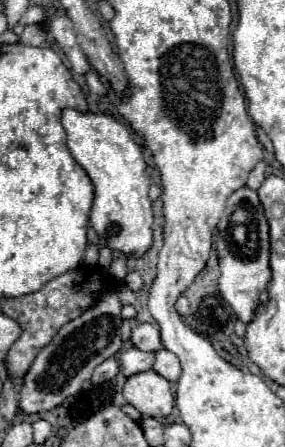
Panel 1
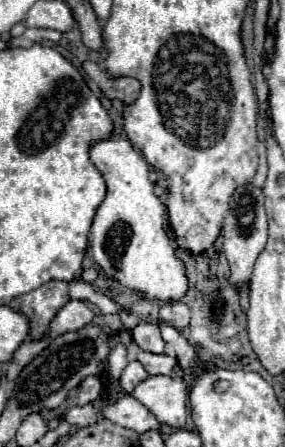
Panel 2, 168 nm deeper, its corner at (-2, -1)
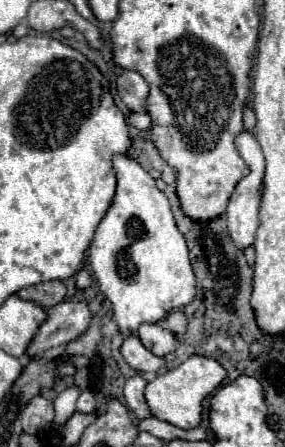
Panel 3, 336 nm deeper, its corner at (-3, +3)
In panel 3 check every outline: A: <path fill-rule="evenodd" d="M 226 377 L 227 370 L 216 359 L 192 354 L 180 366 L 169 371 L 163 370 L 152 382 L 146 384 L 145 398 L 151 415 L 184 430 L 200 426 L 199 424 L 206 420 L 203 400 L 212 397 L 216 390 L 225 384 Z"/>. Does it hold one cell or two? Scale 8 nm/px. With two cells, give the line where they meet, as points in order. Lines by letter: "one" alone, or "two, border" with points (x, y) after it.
A: one

